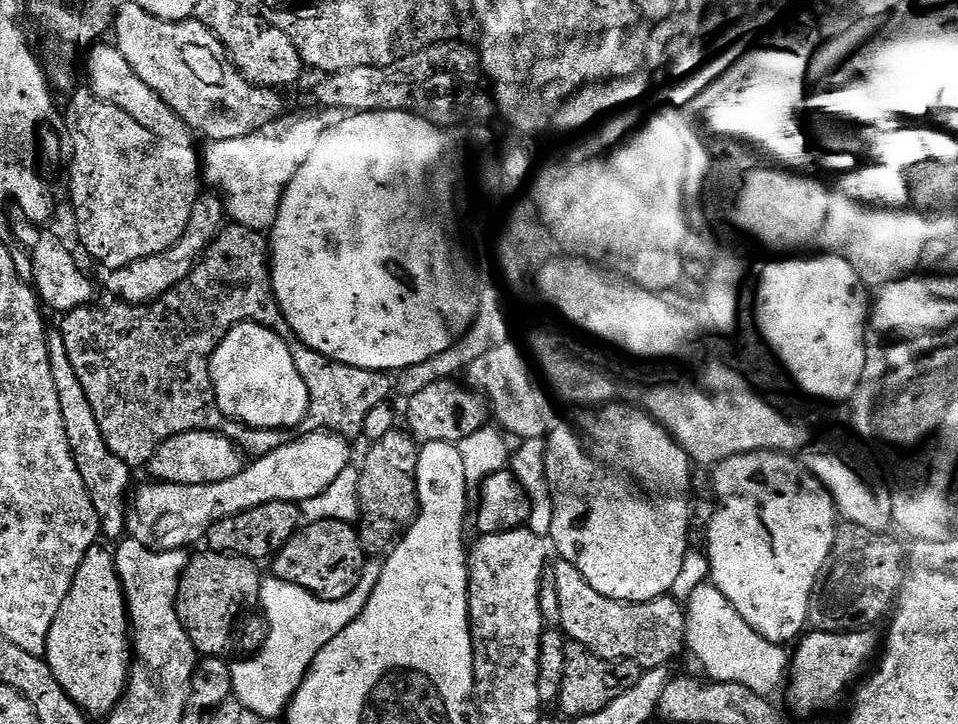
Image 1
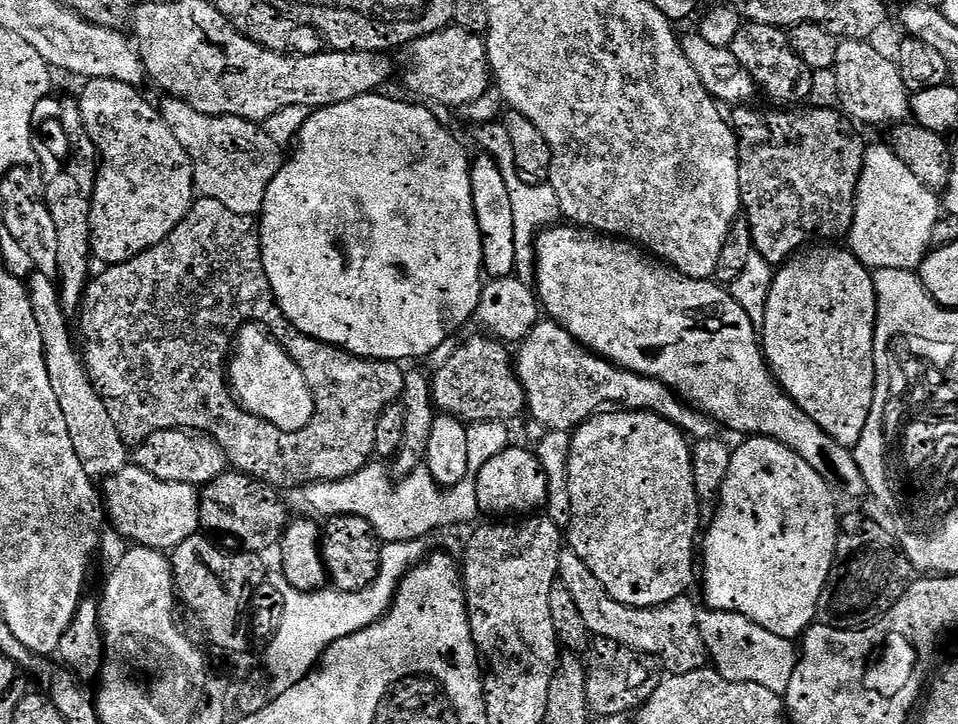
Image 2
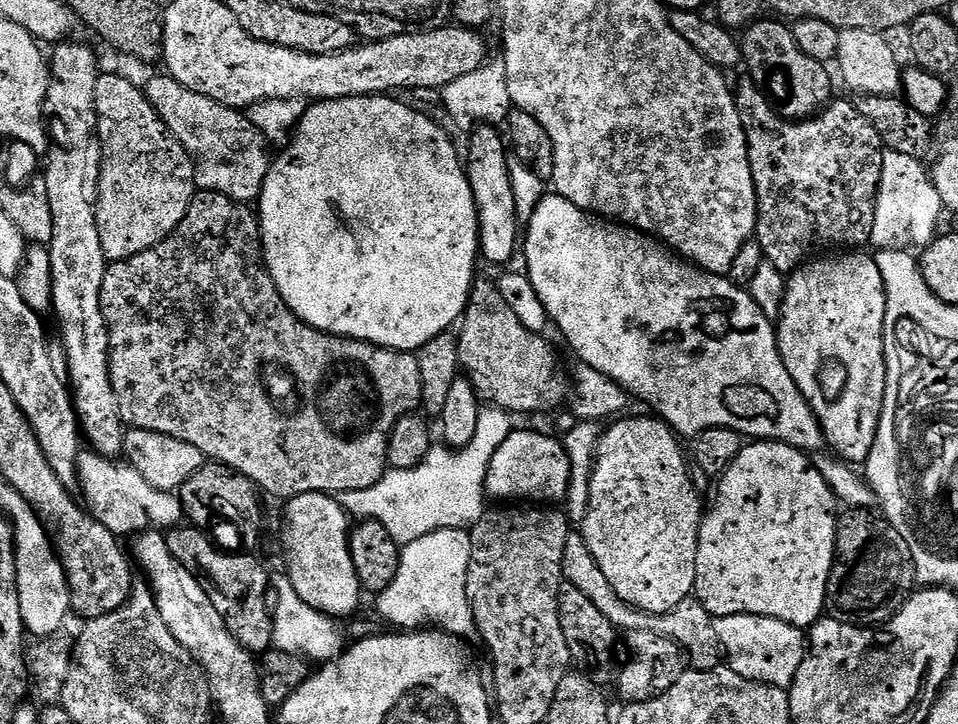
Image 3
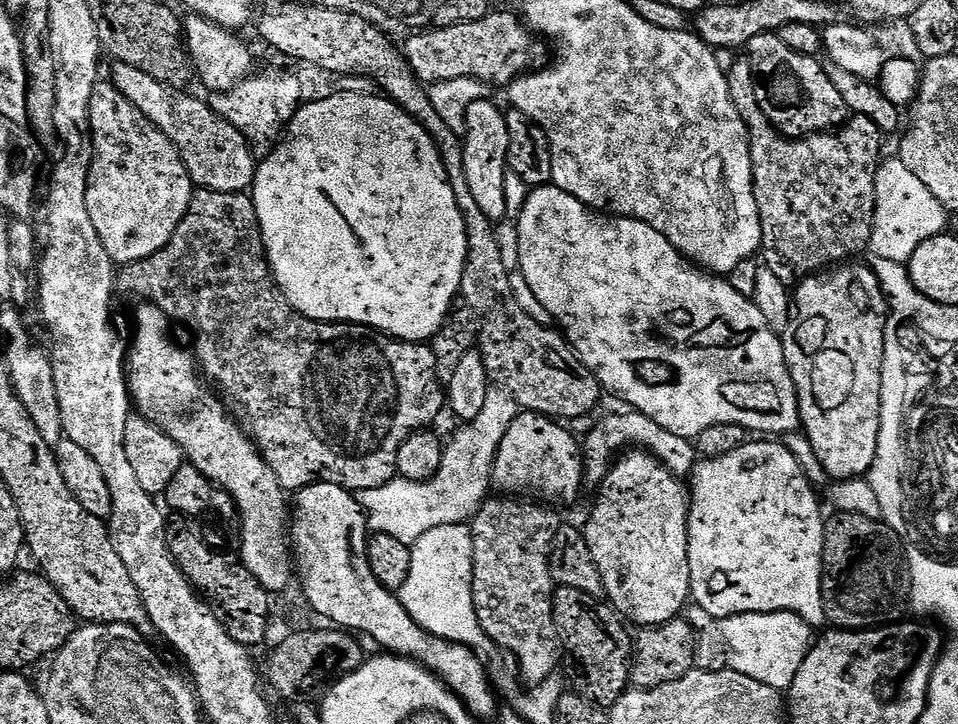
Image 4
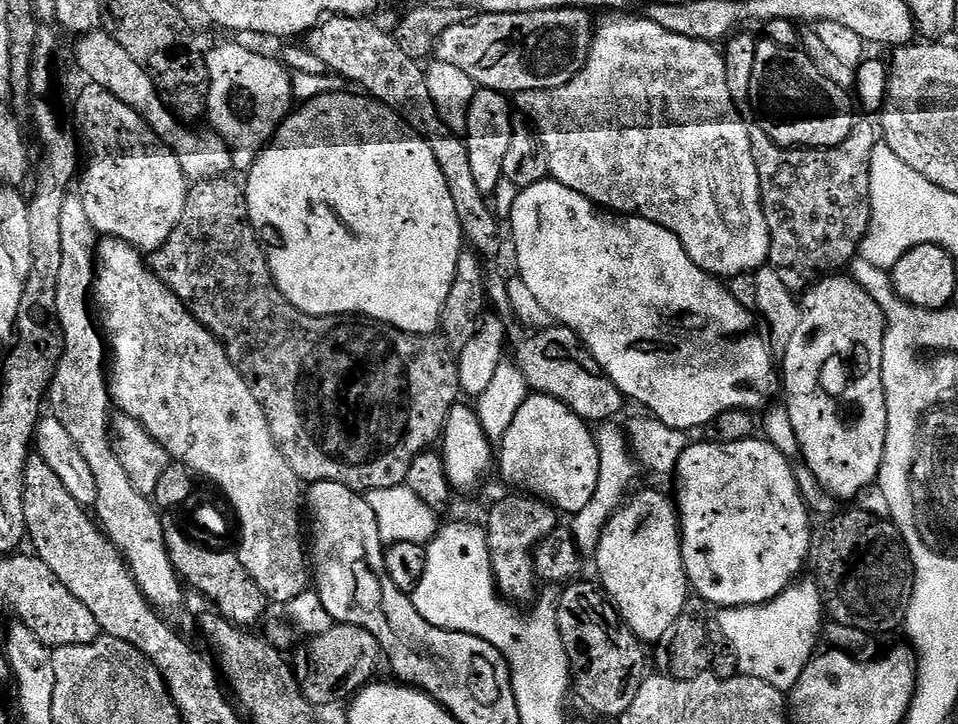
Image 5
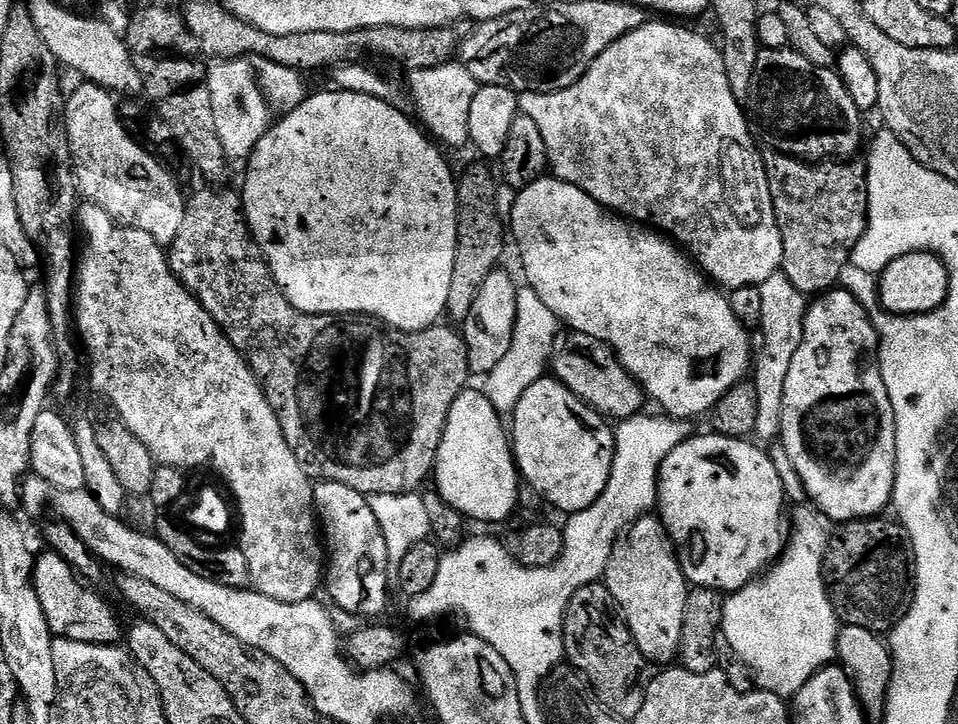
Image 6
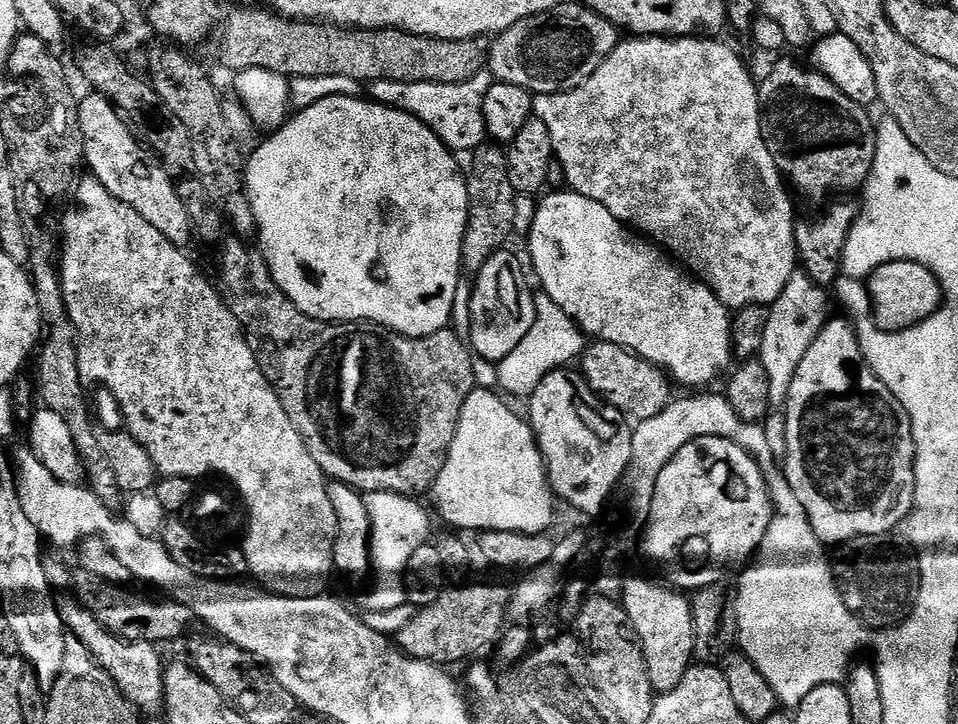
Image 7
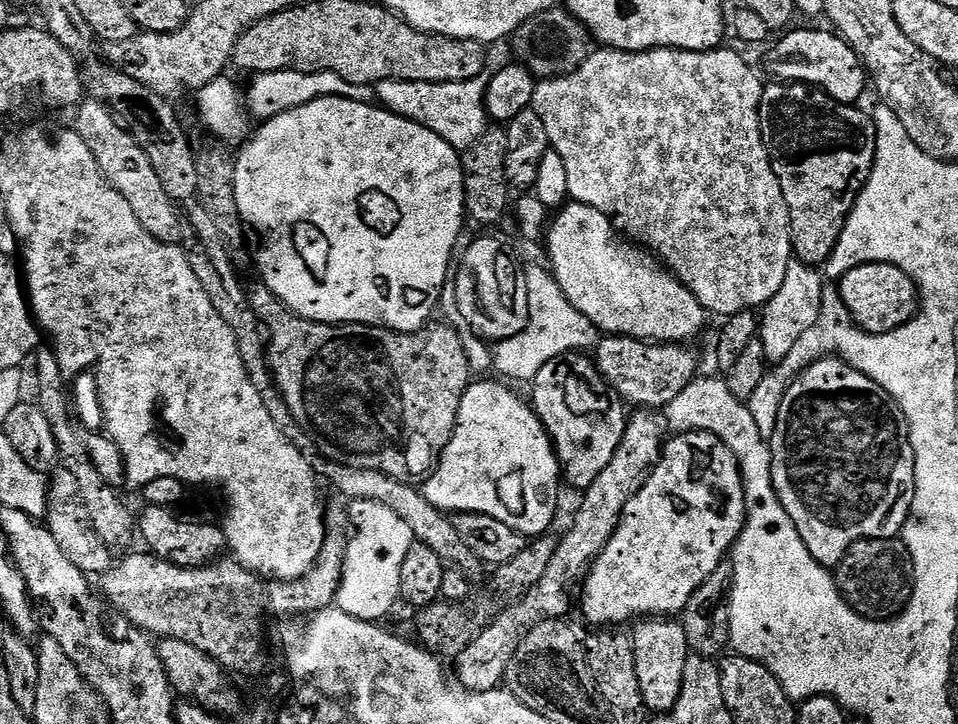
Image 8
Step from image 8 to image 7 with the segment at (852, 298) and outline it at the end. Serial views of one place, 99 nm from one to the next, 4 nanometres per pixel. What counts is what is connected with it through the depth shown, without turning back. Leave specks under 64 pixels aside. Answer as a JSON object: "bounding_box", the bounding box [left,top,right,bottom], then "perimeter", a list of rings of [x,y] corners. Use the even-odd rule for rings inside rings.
{"bounding_box":[866,260,942,332],"perimeter":[[[909,260],[886,262],[872,271],[872,275],[867,277],[866,285],[871,300],[872,315],[877,325],[885,332],[905,332],[915,324],[931,318],[942,307],[942,293],[938,278],[918,262]]]}

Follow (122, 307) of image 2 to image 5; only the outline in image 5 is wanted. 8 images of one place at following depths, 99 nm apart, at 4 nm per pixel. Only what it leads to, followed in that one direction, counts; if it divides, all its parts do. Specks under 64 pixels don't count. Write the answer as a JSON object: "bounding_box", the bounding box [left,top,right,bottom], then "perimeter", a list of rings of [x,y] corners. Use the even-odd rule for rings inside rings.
{"bounding_box":[168,178,461,494],"perimeter":[[[232,178],[218,180],[202,180],[193,183],[188,190],[186,206],[182,210],[182,218],[178,226],[170,234],[168,244],[184,244],[188,252],[196,256],[204,256],[204,268],[184,268],[180,272],[180,284],[184,288],[204,288],[204,316],[202,323],[206,330],[224,345],[230,362],[241,372],[244,380],[250,386],[254,398],[262,406],[266,418],[270,422],[270,434],[274,434],[274,442],[280,447],[280,452],[286,458],[294,470],[294,474],[302,482],[317,484],[323,480],[338,482],[342,486],[352,488],[354,491],[364,494],[383,488],[398,488],[405,483],[410,466],[416,458],[429,451],[444,435],[444,423],[457,407],[461,399],[460,379],[456,369],[457,357],[451,348],[444,343],[439,335],[409,336],[407,332],[400,332],[397,328],[390,328],[386,324],[365,322],[360,318],[345,318],[342,316],[307,316],[302,310],[298,310],[278,290],[278,286],[272,277],[272,271],[268,265],[266,249],[256,235],[254,226],[248,217],[248,203],[244,197],[244,188],[236,185]]]}

